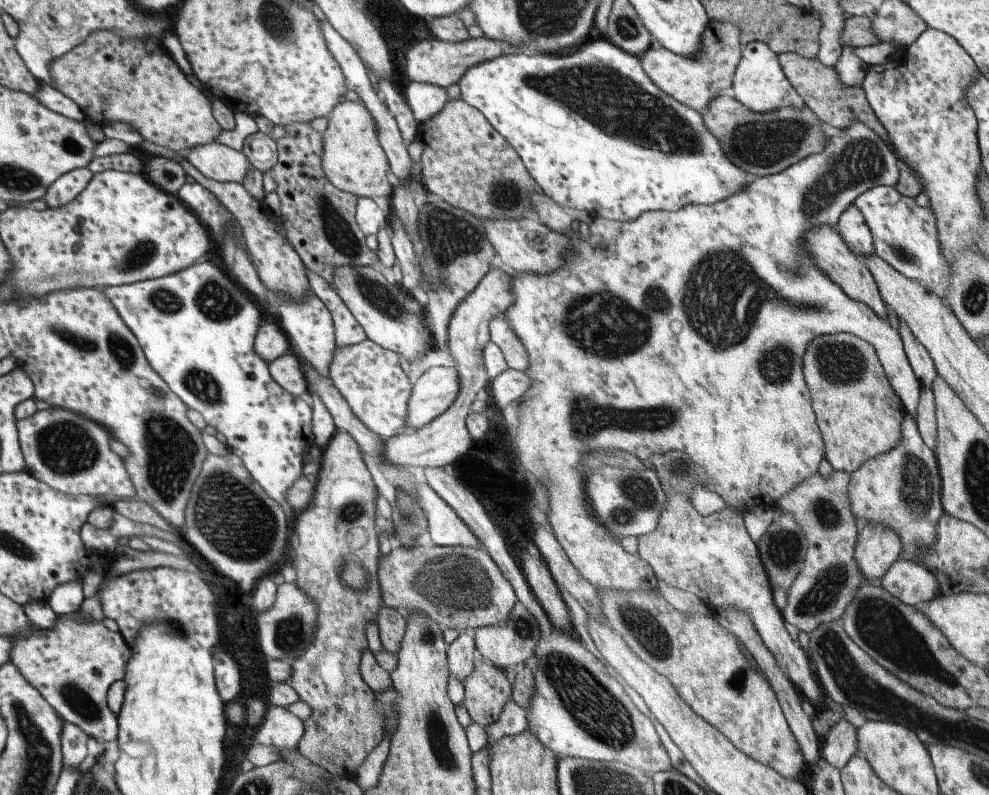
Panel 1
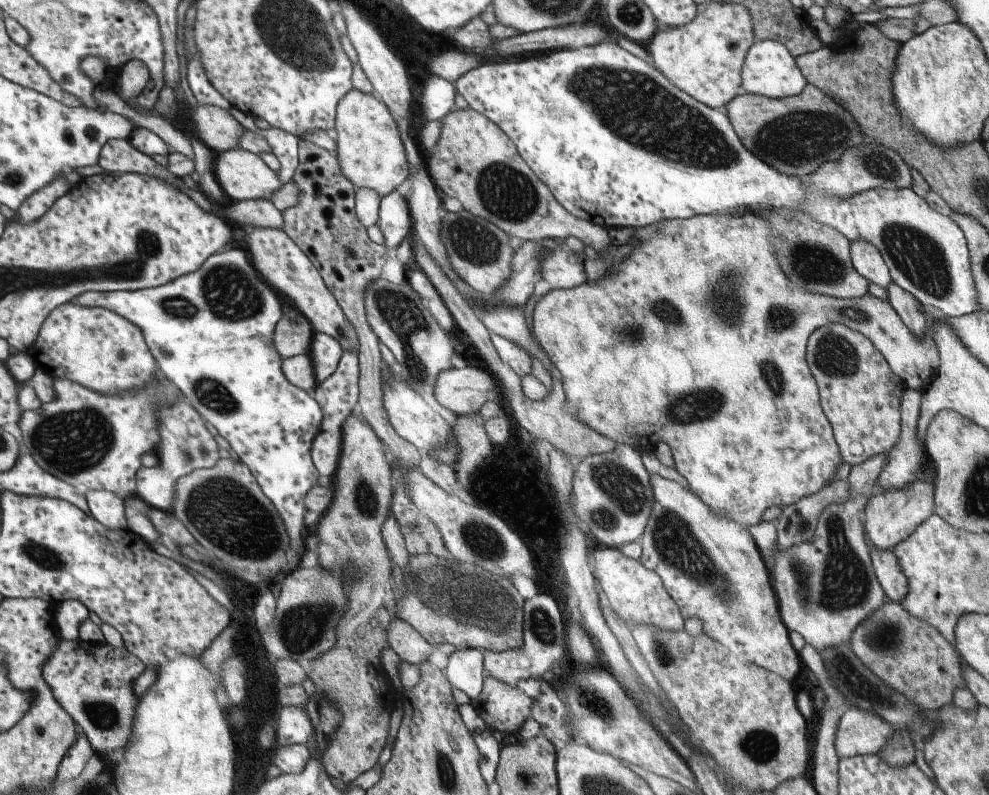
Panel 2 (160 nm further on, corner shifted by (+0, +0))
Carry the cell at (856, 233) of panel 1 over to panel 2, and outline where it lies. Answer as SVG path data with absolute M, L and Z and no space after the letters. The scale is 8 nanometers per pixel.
M865 241L849 242L850 261L857 274L860 274L866 281L886 289L892 279L879 251Z

